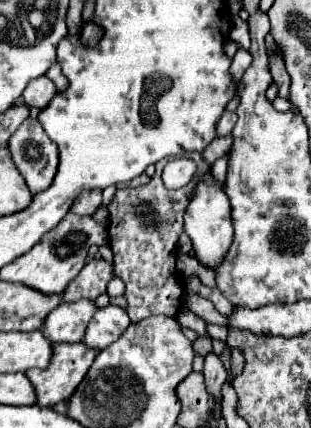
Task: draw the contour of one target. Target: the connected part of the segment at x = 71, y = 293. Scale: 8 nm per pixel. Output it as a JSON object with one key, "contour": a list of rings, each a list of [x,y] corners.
{"contour":[[[94,259],[86,263],[86,267],[78,273],[76,279],[68,283],[68,287],[64,289],[64,301],[96,299],[106,293],[106,287],[112,277],[114,267],[104,259]]]}

